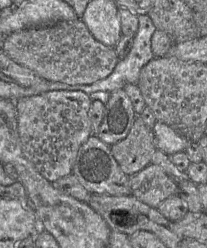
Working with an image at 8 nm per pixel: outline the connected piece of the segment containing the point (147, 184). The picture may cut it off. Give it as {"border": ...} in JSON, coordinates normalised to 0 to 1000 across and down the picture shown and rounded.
{"border":[[[739,657],[623,710],[623,746],[638,790],[754,843],[783,810],[850,786],[860,762],[787,681]]]}

